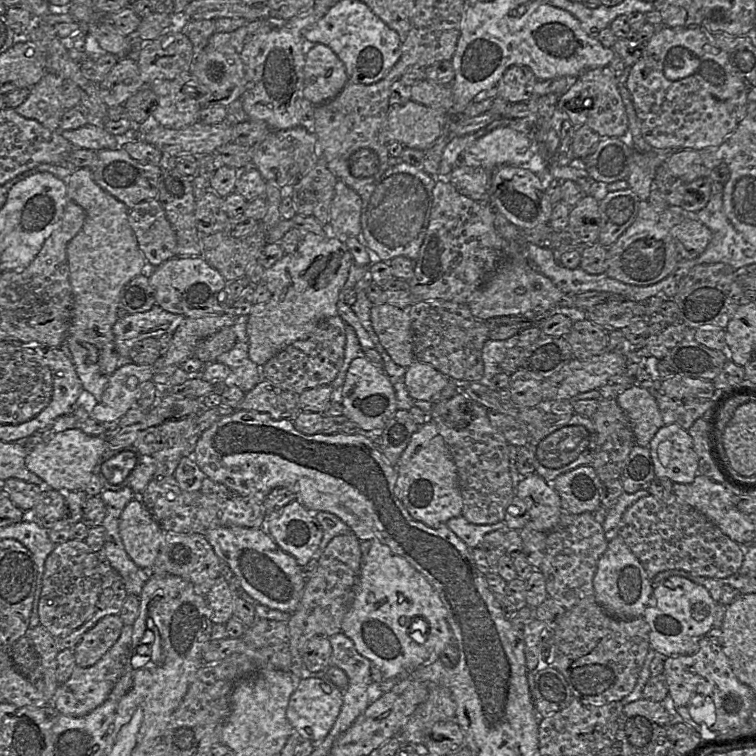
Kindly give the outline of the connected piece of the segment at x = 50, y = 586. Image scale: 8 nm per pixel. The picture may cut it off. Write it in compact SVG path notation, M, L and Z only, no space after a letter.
M69 539L57 544L46 559L38 613L40 625L55 638L68 636L95 612L103 580L96 553L84 540Z

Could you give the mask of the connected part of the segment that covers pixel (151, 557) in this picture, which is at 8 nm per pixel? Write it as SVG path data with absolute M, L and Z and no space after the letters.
M139 497L132 499L124 508L119 532L129 557L137 566L149 570L157 558L166 532Z

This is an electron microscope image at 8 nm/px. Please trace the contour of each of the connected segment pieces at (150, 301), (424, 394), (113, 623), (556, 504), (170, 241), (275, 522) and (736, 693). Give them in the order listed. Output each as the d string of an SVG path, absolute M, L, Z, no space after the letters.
M145 273L134 277L121 290L119 307L123 307L128 314L146 312L155 303L154 289Z
M414 360L407 367L404 384L413 400L433 401L439 392L449 383L448 378L431 365Z
M119 615L100 619L73 648L76 664L87 668L97 663L119 639L123 626Z
M536 473L523 477L515 496L526 504L530 520L538 530L548 533L557 525L563 513L560 497L542 477Z
M157 198L129 208L129 224L148 267L176 257L176 234Z
M293 500L267 516L271 538L281 550L293 556L300 567L306 565L319 549L323 537L315 513Z
M705 637L697 653L667 657L663 675L676 712L698 733L702 729L721 732L740 727L755 713L753 691L735 676L722 647Z

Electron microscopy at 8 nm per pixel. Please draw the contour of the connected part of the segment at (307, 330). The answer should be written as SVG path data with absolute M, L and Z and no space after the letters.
M342 236L305 237L295 252L275 262L254 286L246 332L248 355L260 368L297 340L307 339L317 325L338 315L338 295L344 286L353 256Z

